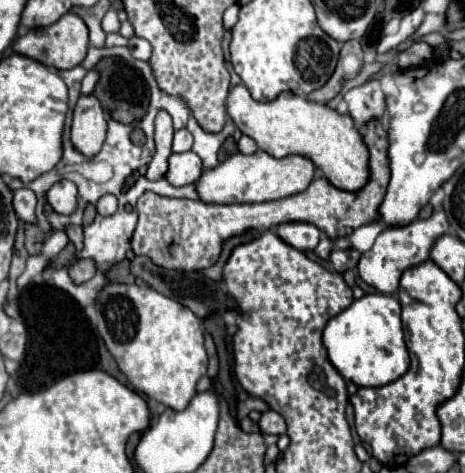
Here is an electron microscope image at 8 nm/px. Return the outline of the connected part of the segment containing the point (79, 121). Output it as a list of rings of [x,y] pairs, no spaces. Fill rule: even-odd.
[[[94,94],[80,96],[72,118],[72,144],[84,154],[94,156],[100,152],[106,138],[106,114],[100,100]]]

